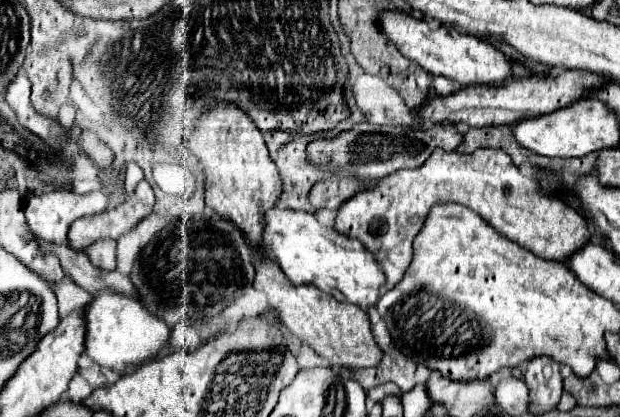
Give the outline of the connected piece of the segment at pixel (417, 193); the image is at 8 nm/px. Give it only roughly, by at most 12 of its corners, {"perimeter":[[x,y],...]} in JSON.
{"perimeter":[[438,149],[348,199],[334,227],[402,281],[436,203],[566,265],[582,219],[498,149]]}

